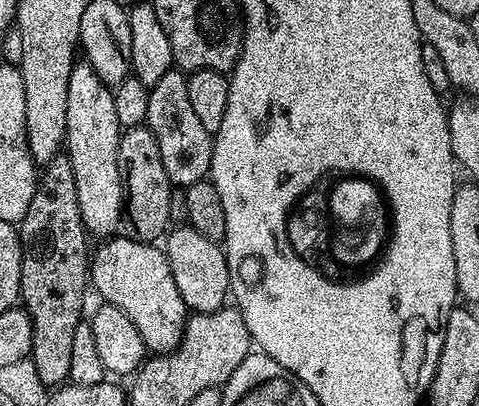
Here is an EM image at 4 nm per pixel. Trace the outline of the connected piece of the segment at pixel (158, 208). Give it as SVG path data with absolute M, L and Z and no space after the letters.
M146 124L128 126L120 133L117 144L117 168L123 181L123 218L125 226L131 229L128 230L130 237L136 238L139 242L158 243L172 225L173 187L165 172L165 164L161 164L161 148L157 148L157 136L153 136Z

